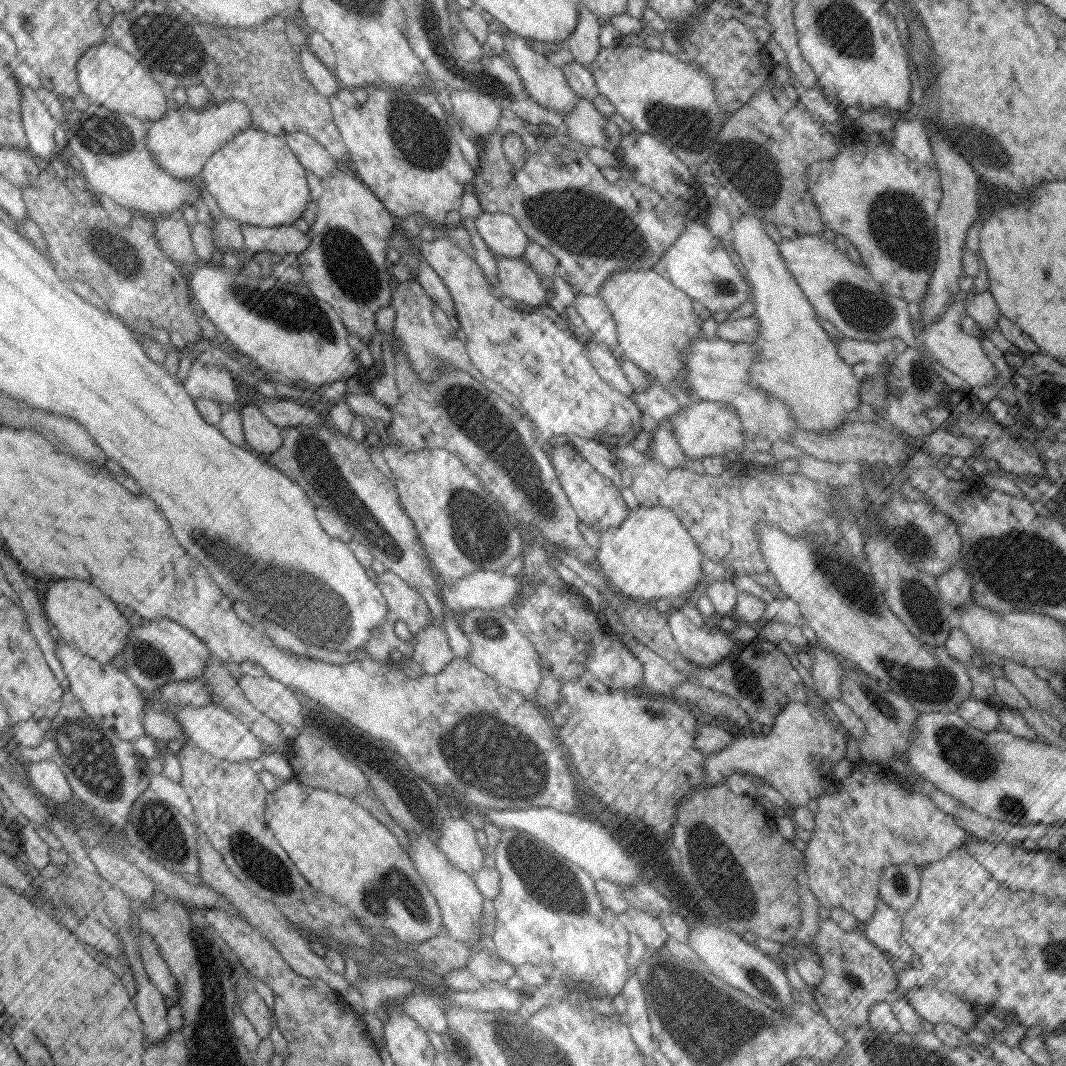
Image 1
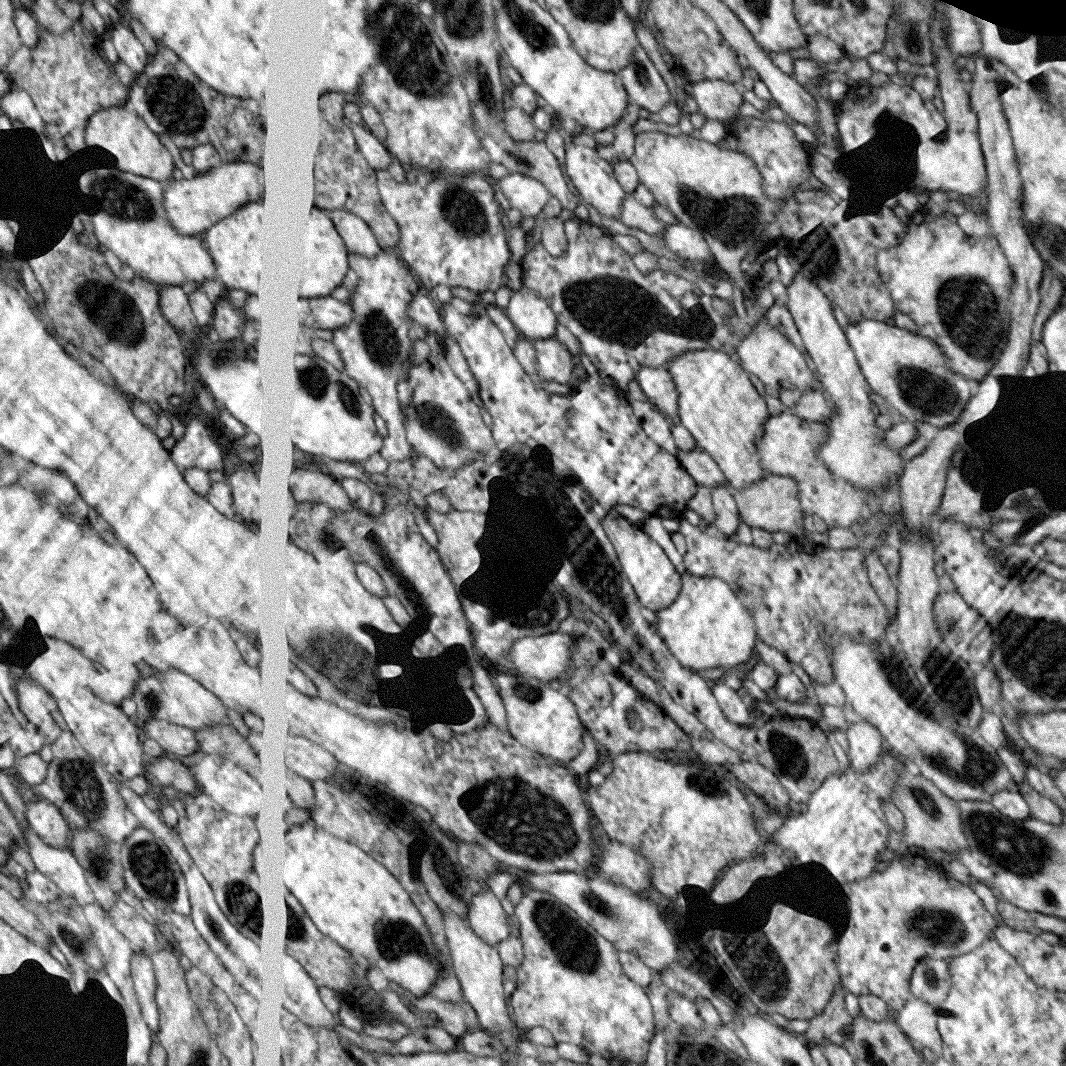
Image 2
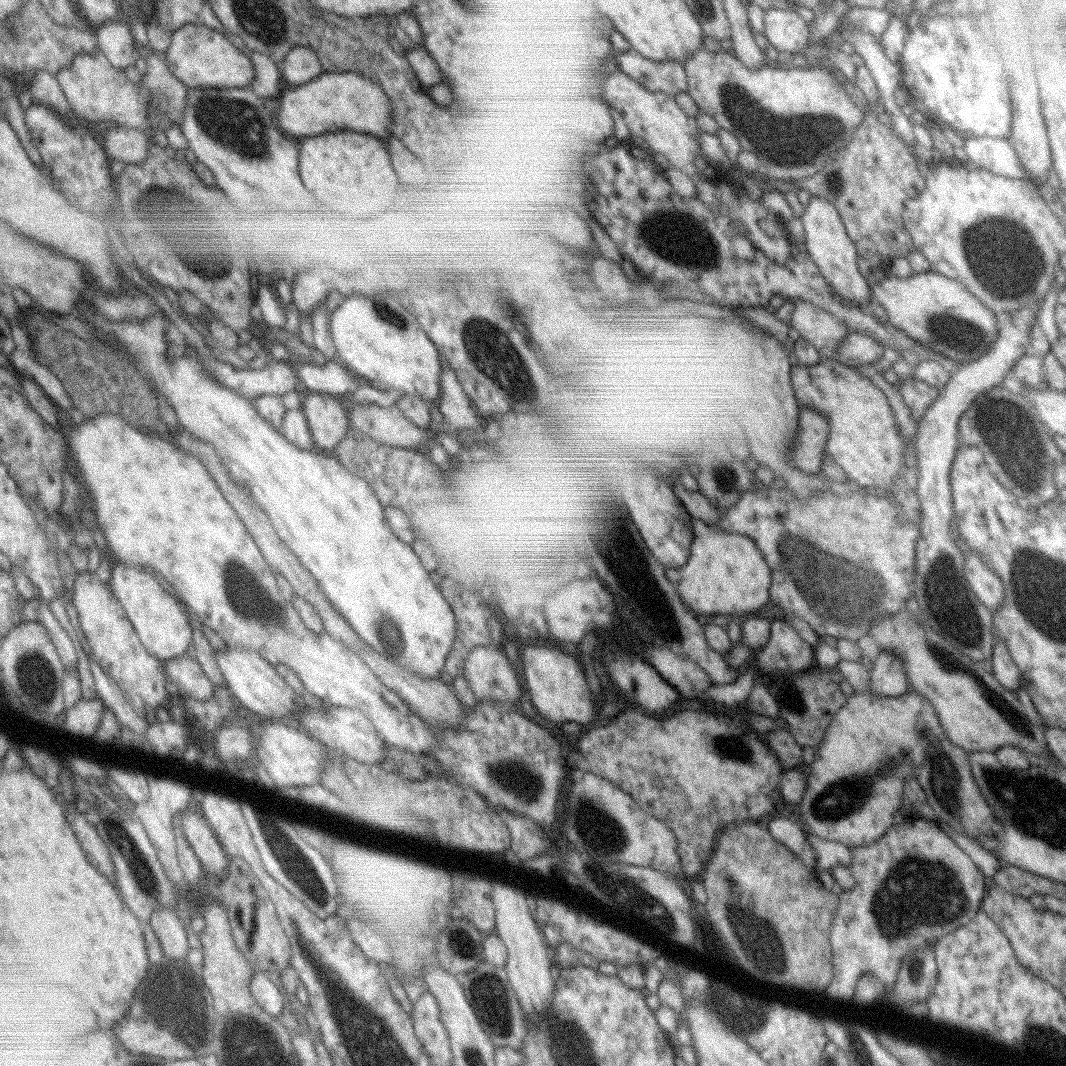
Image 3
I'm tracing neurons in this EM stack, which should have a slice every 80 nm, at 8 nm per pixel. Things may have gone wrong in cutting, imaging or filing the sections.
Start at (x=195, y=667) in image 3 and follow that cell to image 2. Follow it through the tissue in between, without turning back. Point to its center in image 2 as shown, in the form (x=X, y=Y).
(x=180, y=741)

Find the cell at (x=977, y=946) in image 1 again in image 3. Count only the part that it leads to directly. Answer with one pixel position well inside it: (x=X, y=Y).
(x=1005, y=1032)

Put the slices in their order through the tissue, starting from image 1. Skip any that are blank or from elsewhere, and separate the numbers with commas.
1, 2, 3

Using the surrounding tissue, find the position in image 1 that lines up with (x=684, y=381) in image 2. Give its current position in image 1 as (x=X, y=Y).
(x=630, y=312)

